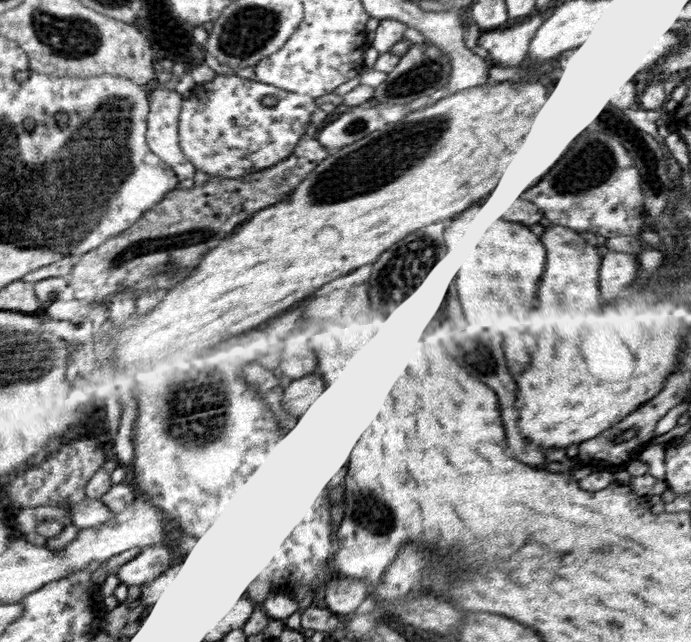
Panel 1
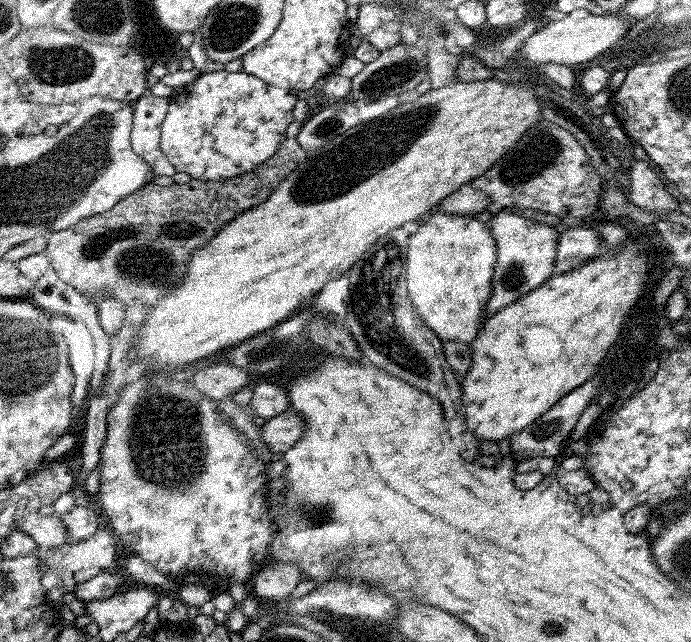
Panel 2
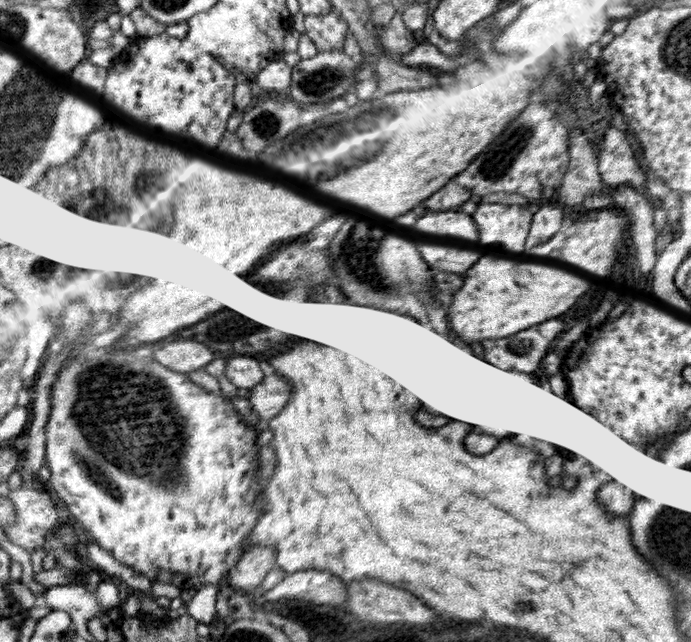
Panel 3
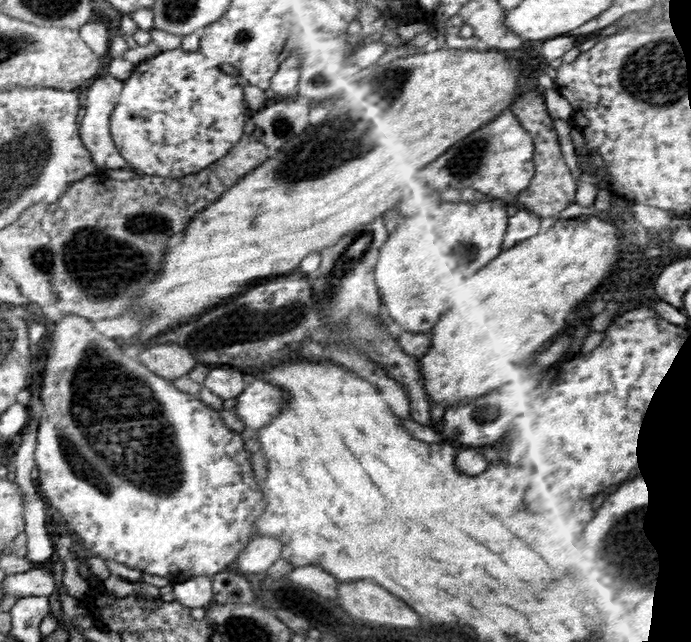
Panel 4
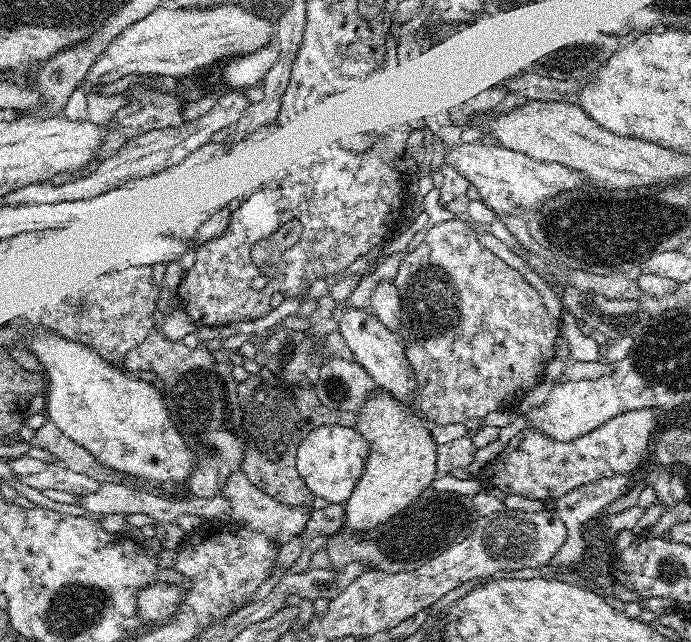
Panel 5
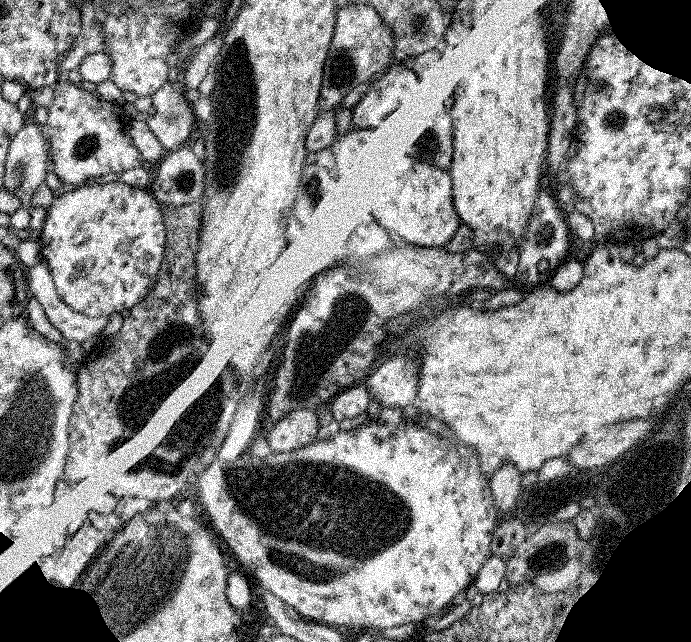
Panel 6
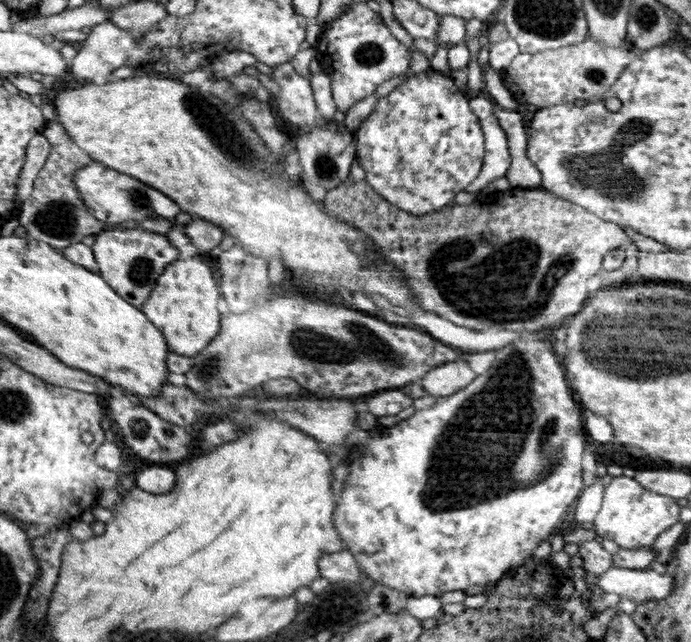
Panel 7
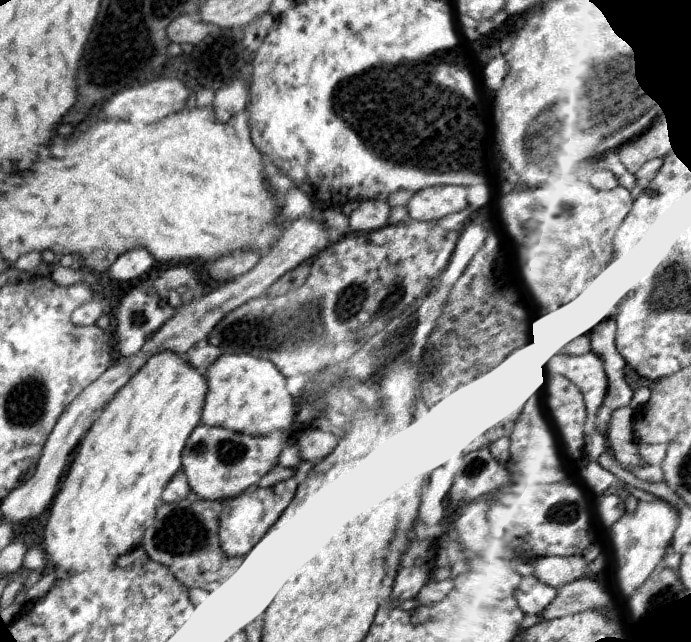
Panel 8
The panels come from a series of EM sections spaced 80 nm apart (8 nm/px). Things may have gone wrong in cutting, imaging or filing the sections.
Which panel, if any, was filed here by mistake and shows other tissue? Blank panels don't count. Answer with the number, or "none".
5

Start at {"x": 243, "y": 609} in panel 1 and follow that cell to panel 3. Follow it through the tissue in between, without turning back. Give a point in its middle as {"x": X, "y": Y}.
{"x": 82, "y": 605}

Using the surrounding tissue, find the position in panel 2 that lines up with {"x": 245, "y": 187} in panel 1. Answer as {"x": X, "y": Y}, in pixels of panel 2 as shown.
{"x": 223, "y": 184}

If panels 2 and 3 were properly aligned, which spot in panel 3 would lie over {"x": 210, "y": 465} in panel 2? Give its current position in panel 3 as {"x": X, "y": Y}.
{"x": 181, "y": 440}

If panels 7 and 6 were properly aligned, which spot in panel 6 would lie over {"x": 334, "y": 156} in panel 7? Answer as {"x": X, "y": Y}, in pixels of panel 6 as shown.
{"x": 175, "y": 188}

